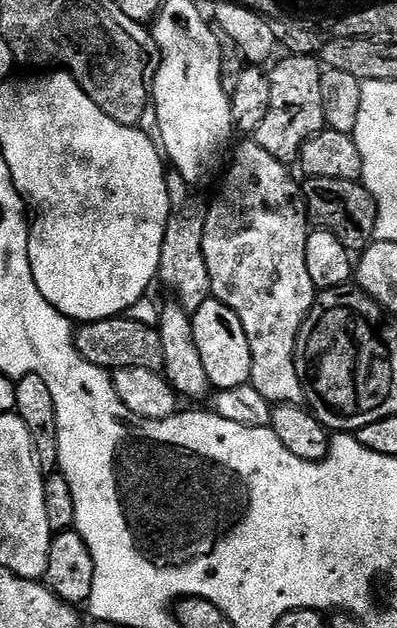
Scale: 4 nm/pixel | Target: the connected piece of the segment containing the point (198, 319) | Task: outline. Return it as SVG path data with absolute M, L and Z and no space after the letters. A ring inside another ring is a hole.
M209 299L191 314L194 327L194 343L198 355L202 355L202 367L208 376L209 386L213 390L233 389L247 385L252 379L252 356L242 319L226 303Z

